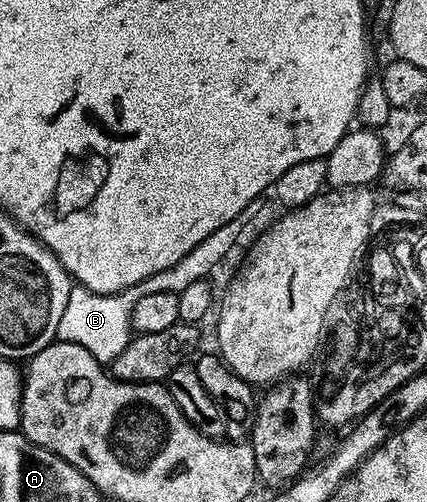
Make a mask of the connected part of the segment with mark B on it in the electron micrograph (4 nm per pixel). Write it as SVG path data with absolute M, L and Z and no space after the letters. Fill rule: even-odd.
M259 202L246 205L246 209L242 209L242 213L234 217L234 221L226 221L226 225L222 225L222 229L214 229L214 233L210 233L206 241L198 241L198 245L194 245L194 249L190 249L190 253L186 253L182 261L170 265L170 269L162 269L160 273L131 286L130 289L124 289L117 294L98 294L79 285L73 286L65 312L62 313L58 323L57 338L64 343L80 345L100 363L111 364L114 357L122 353L122 349L131 339L131 314L136 302L150 293L166 291L179 293L182 289L186 289L186 285L194 285L194 281L208 279L214 265L229 252L238 236L245 234L247 227L244 226L259 213L260 206Z

